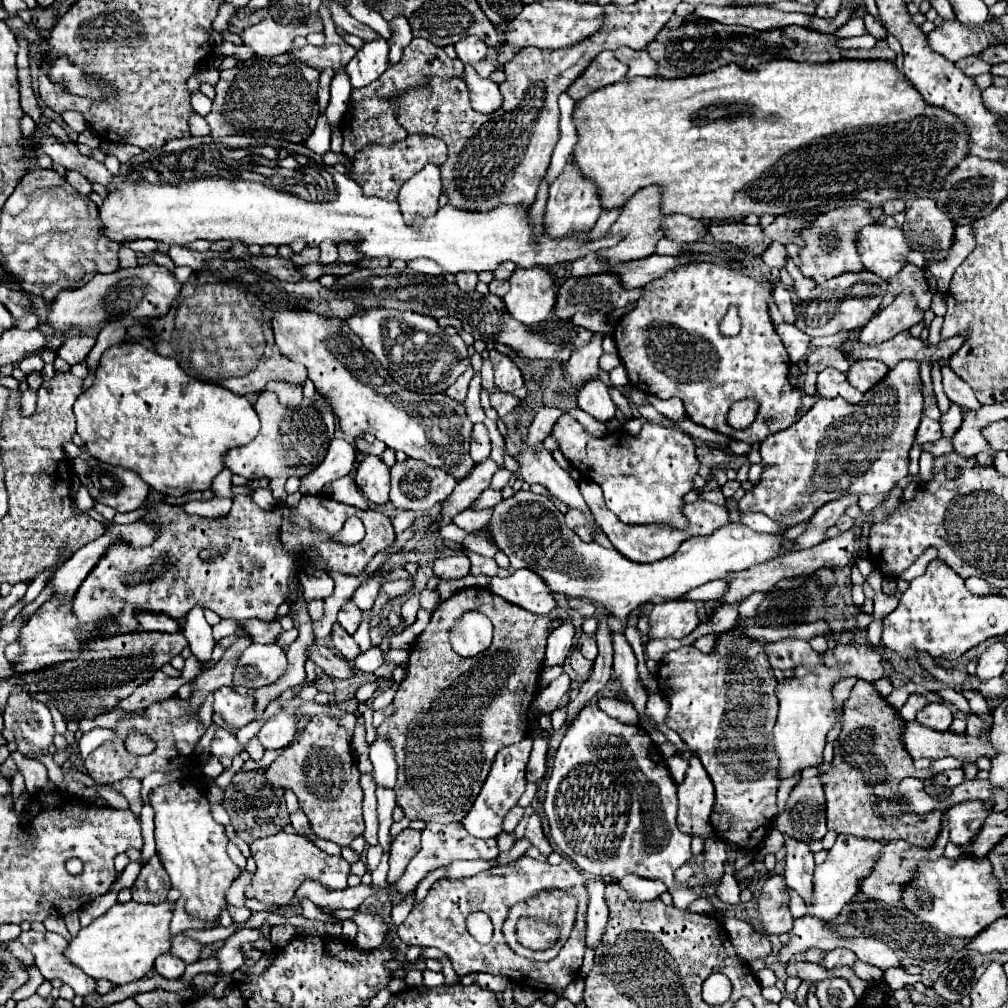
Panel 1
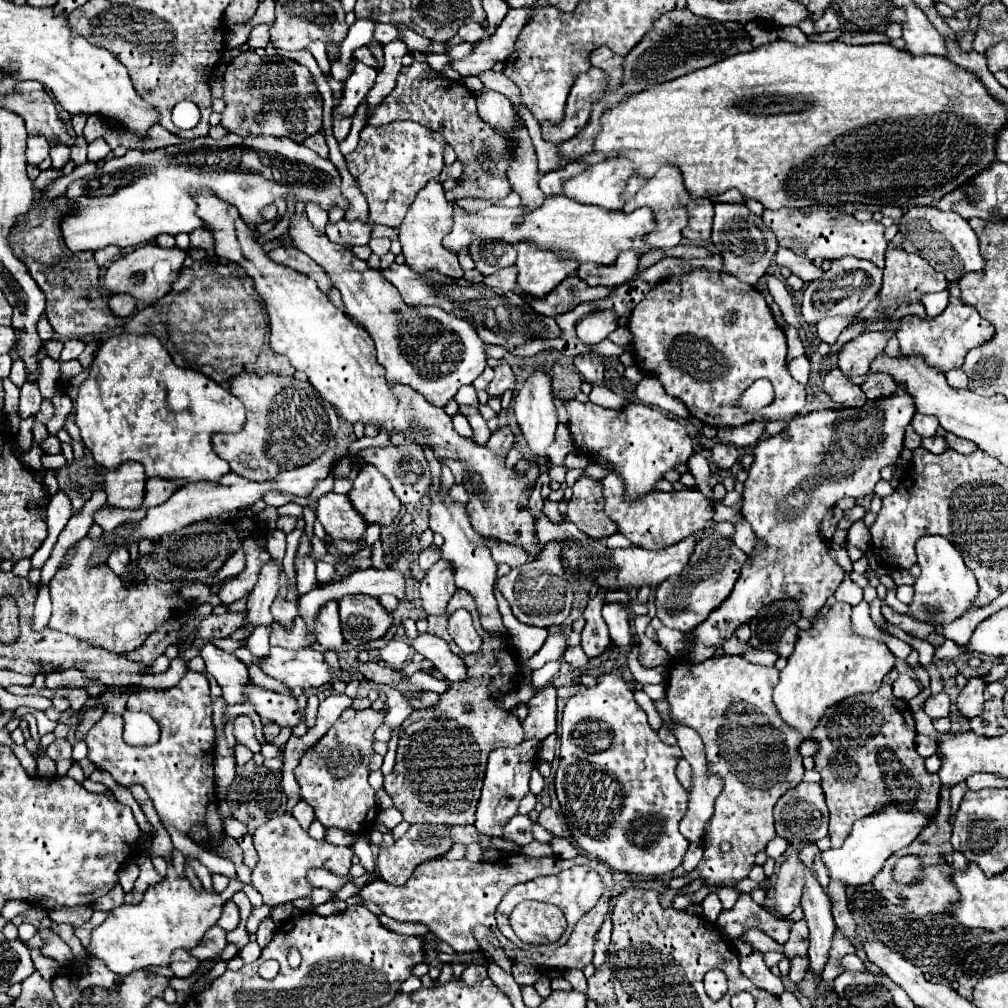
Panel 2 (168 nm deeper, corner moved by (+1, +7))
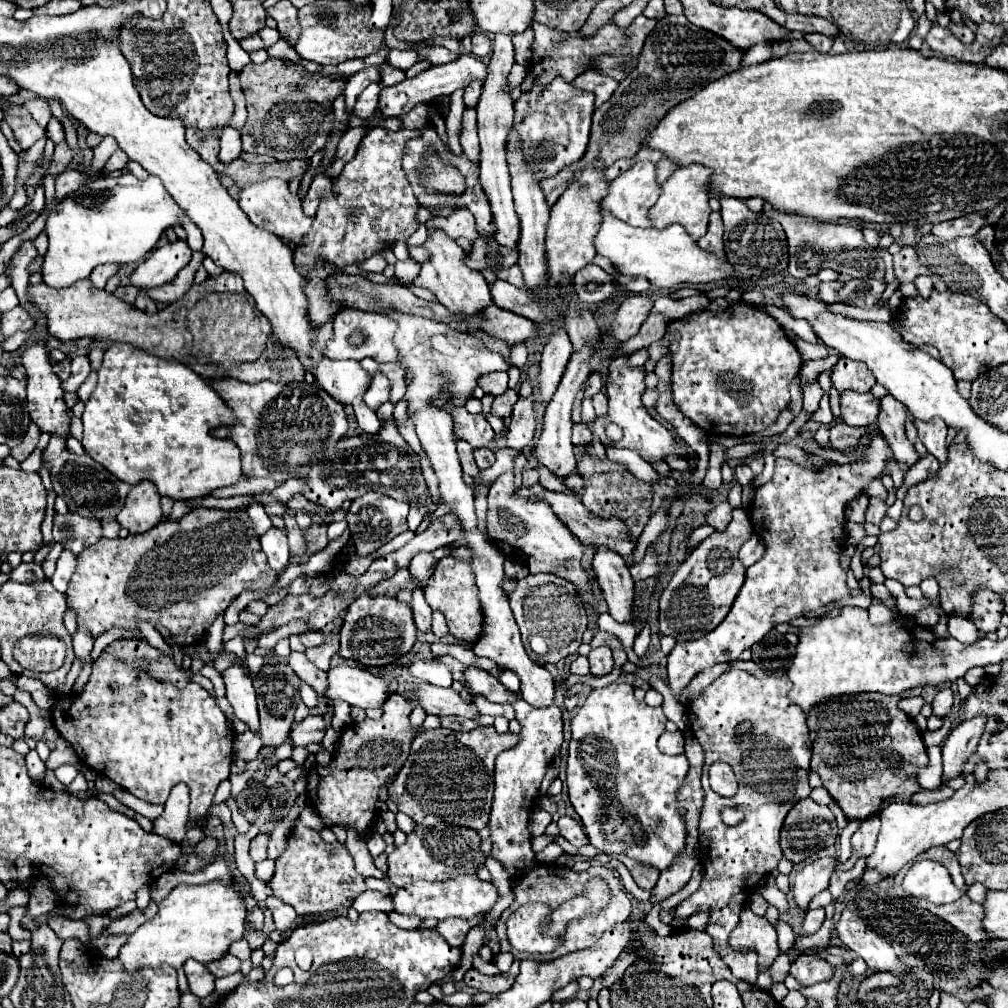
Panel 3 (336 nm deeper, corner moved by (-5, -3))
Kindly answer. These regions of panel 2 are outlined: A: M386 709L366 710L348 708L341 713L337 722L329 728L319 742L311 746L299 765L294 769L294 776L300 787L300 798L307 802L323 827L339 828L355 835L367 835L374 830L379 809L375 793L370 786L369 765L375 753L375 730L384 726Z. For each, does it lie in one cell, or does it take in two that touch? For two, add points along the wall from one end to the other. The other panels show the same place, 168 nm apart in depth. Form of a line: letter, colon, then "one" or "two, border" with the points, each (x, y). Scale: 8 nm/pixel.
A: one

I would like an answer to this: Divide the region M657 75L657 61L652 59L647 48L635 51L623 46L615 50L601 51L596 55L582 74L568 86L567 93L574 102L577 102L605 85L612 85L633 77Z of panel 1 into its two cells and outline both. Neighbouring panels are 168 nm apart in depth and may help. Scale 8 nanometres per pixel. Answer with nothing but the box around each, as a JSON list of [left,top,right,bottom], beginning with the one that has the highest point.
[[614,47,658,79],[567,50,629,102]]

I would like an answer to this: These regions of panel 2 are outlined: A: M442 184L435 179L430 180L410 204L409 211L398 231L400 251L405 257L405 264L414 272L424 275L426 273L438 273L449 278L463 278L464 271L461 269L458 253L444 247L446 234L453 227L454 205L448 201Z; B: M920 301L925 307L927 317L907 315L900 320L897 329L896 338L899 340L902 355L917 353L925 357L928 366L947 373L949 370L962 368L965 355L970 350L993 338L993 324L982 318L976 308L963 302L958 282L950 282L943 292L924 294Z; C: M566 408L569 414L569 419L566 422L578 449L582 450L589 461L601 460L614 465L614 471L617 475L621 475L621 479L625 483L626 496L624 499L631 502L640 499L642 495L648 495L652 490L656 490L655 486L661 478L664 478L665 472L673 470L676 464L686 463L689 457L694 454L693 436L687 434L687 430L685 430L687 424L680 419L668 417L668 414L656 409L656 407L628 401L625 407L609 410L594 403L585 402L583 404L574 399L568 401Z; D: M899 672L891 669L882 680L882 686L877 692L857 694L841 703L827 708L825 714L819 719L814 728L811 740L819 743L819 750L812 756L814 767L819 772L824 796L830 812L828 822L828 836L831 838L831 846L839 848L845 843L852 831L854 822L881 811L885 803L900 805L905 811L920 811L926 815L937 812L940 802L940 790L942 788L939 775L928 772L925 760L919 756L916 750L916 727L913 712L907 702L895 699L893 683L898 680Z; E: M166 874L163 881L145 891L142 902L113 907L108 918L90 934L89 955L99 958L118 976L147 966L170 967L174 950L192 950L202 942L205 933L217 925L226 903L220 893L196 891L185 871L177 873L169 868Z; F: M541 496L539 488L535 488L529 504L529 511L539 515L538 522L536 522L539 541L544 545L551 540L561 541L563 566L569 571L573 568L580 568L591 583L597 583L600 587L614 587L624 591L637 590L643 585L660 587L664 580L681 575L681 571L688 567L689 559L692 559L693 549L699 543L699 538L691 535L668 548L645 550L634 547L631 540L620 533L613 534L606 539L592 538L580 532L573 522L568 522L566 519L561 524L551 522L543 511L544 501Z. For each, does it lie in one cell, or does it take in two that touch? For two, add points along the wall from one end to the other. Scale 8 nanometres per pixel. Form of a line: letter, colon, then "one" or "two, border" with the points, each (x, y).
A: one
B: two, border (946, 289), (948, 297), (944, 308), (937, 315), (927, 317)
C: one
D: one
E: one
F: two, border (604, 539), (603, 541), (612, 548), (634, 547)

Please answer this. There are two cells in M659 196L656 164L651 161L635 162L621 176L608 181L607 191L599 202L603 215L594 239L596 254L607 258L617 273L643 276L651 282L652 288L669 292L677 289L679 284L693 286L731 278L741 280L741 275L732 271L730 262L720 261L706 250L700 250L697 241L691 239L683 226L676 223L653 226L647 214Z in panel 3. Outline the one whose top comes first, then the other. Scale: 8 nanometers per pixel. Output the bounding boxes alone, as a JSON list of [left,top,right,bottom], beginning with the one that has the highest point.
[[599,161,660,228],[594,213,741,291]]

